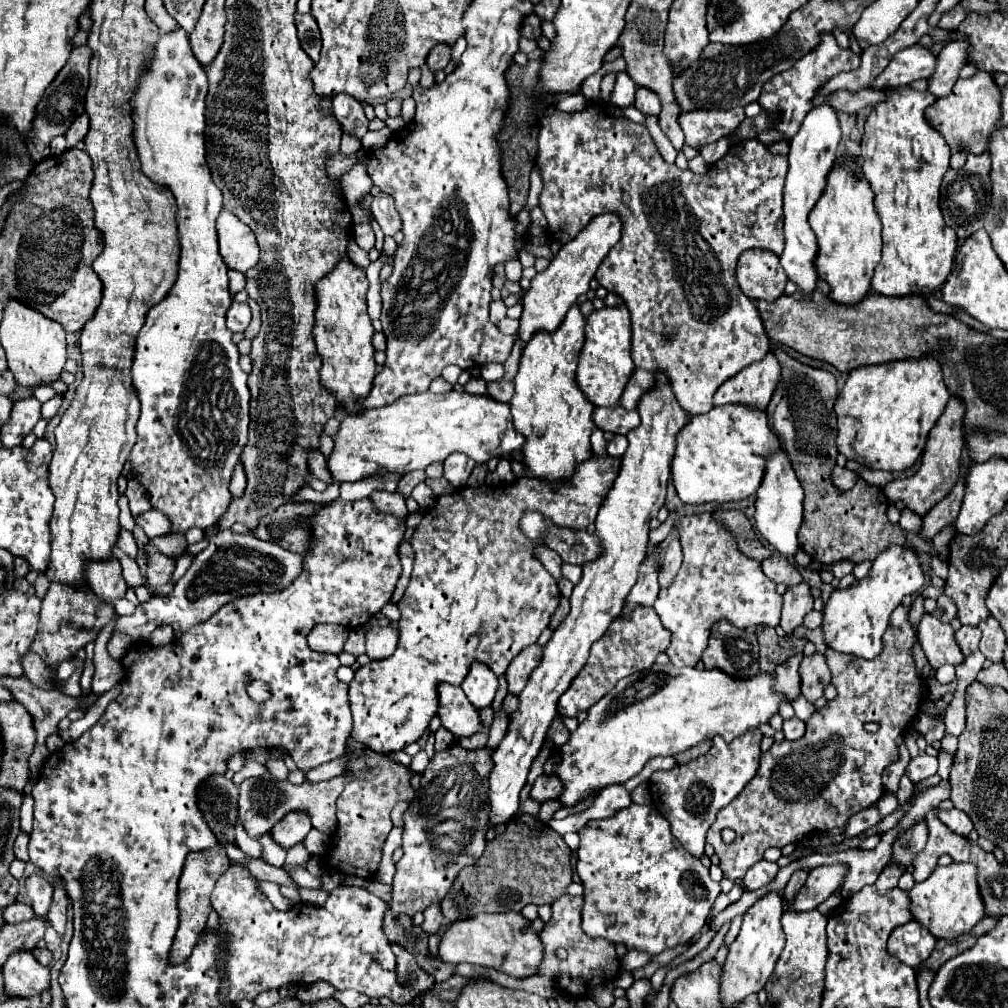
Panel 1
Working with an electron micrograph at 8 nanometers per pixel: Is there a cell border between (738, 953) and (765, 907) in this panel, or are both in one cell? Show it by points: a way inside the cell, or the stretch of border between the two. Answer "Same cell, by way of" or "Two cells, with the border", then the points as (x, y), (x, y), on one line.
Same cell, by way of (747, 935), (751, 923)

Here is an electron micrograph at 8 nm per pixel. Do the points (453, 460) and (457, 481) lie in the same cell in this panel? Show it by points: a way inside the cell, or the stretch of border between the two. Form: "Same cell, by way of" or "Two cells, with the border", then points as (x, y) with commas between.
Same cell, by way of (462, 464)

